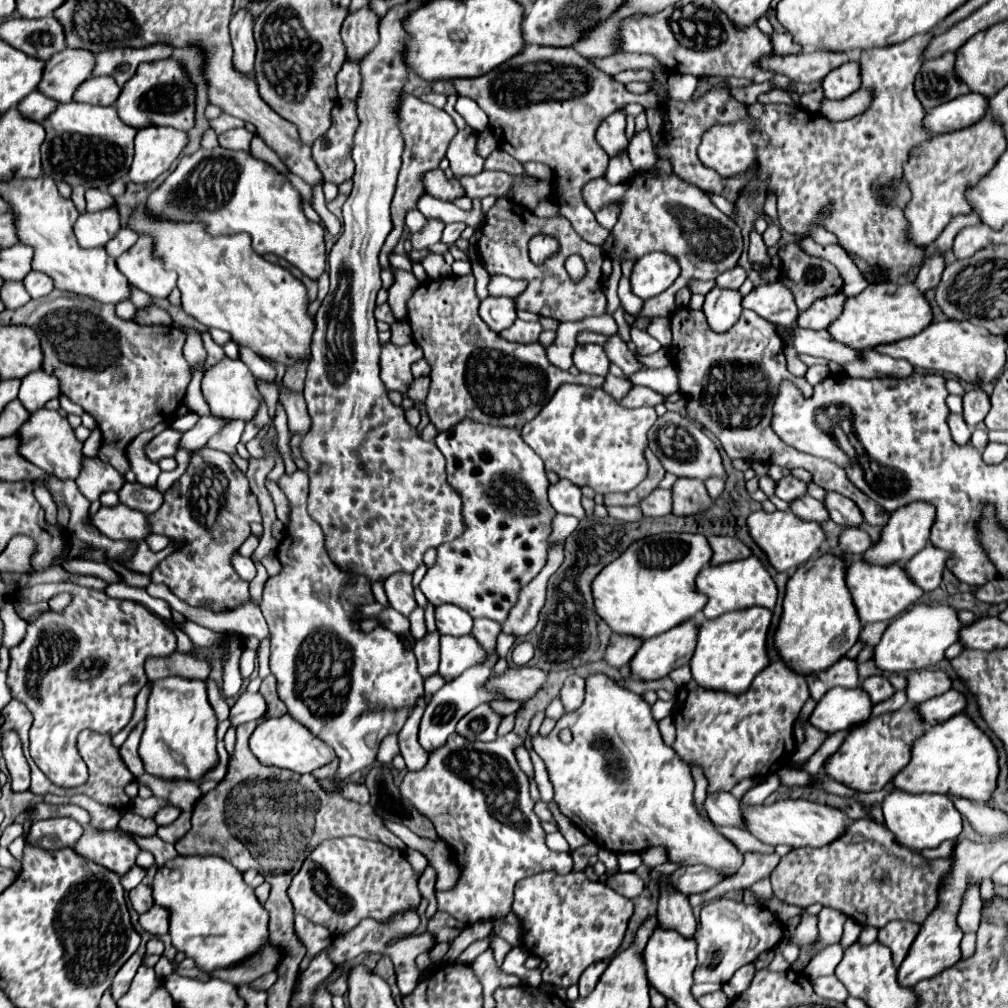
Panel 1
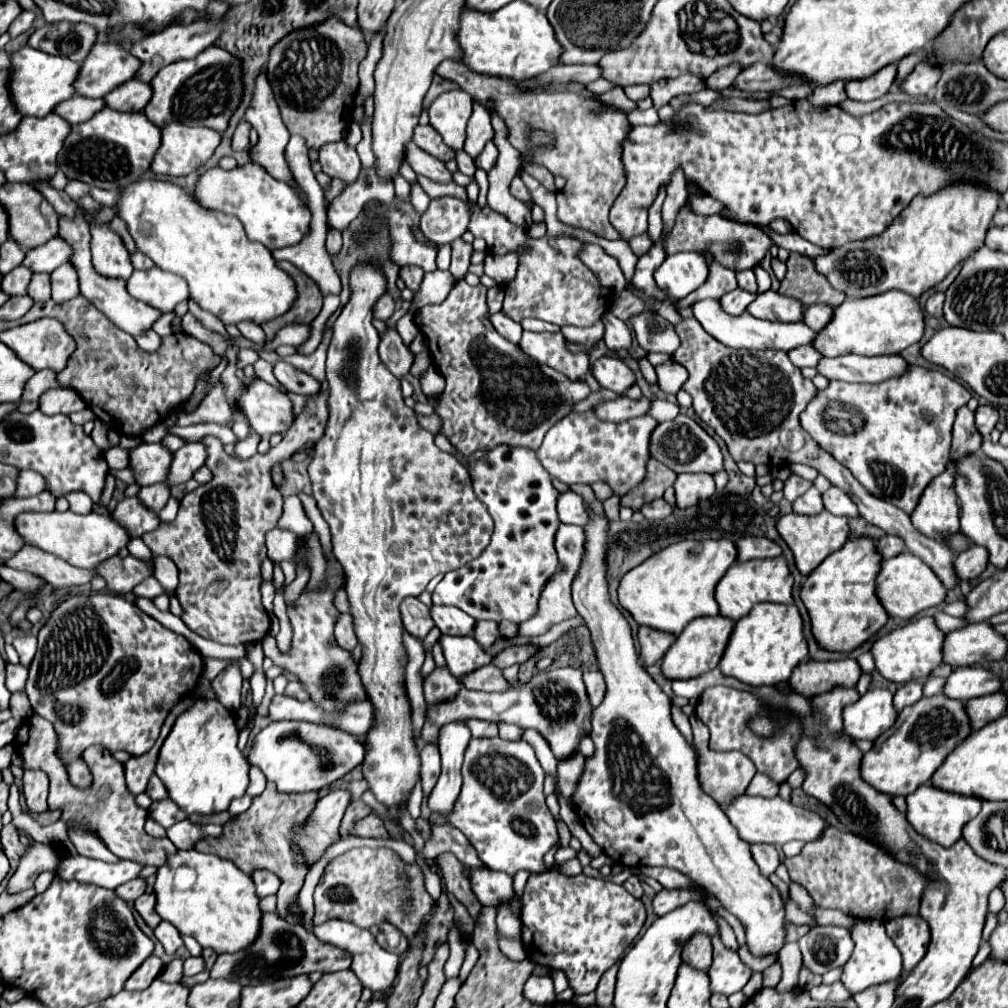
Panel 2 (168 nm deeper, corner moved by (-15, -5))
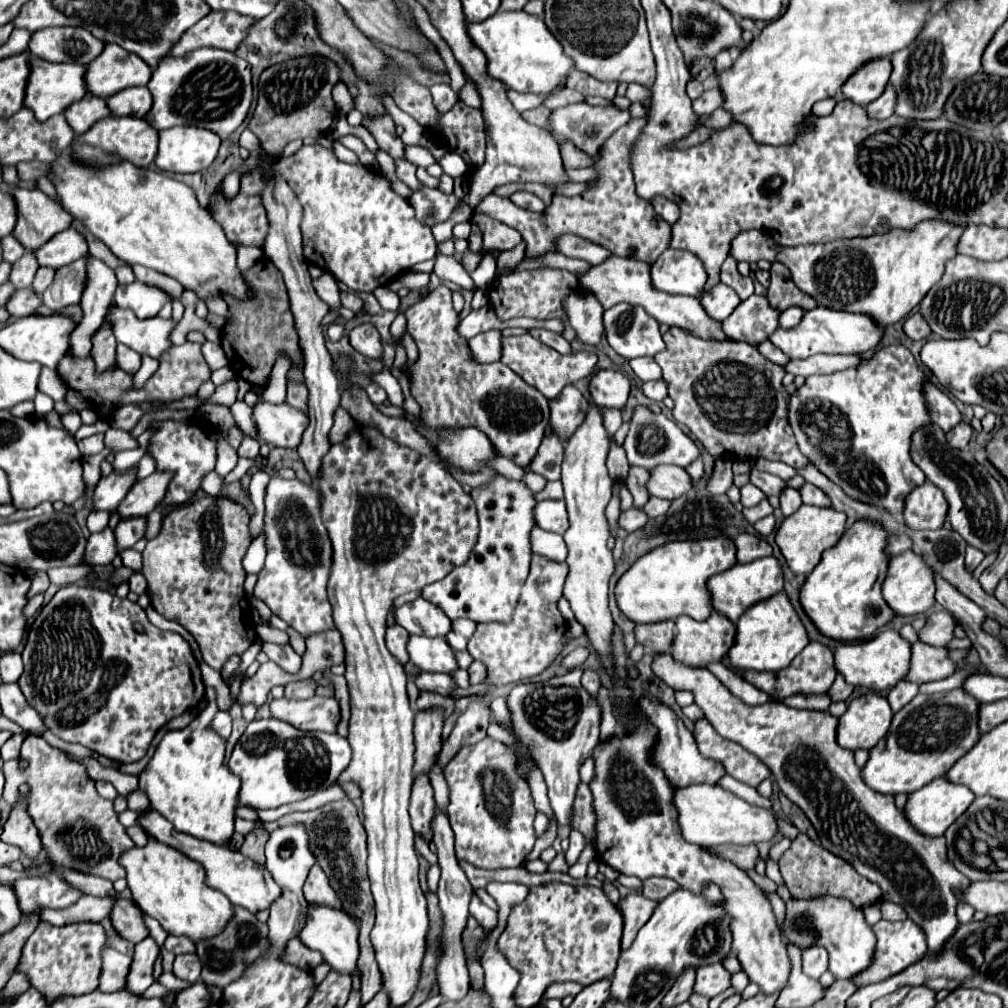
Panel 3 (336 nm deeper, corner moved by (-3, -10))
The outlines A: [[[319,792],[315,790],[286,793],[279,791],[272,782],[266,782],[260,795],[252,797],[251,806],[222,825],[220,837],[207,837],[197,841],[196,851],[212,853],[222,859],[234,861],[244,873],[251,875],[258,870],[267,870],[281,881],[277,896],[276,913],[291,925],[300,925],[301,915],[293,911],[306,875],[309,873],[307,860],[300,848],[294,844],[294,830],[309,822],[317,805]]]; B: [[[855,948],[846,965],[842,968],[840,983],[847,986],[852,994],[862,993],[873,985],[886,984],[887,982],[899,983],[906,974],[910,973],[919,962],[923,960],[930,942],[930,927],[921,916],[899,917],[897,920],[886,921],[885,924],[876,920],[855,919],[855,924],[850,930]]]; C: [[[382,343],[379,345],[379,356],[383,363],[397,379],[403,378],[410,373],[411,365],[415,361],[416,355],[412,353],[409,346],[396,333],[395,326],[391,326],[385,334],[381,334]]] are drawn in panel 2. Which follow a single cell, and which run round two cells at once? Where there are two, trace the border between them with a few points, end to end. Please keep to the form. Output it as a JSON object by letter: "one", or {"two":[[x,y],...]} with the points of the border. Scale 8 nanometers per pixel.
{"A":"one","B":{"two":[[884,924],[886,934],[901,955],[902,968],[906,973]]},"C":"one"}

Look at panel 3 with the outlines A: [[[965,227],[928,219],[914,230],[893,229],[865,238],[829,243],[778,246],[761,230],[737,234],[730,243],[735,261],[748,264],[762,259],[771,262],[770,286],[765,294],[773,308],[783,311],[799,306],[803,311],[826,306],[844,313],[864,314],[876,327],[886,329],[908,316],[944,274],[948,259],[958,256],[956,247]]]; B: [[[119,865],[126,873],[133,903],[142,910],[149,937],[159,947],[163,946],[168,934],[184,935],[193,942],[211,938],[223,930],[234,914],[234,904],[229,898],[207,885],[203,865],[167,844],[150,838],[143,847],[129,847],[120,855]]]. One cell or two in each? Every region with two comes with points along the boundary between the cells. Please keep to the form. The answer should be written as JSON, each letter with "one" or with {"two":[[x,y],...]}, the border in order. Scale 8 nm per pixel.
{"A":{"two":[[772,263],[779,261],[788,270],[790,279],[802,291],[810,295],[817,304]]},"B":{"two":[[142,913],[150,915],[168,933]]}}

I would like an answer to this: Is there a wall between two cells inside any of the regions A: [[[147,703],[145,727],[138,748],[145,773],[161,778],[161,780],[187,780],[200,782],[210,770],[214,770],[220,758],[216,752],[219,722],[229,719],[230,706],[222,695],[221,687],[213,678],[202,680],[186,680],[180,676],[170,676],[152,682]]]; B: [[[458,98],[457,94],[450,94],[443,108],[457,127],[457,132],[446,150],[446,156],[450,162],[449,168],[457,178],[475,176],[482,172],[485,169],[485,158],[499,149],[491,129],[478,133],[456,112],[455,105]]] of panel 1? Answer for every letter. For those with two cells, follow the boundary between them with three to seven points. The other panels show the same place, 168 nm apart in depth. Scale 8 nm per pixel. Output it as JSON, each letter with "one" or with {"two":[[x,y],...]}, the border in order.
{"A":{"two":[[205,681],[207,700],[219,721]]},"B":{"two":[[479,133],[475,150],[484,159]]}}

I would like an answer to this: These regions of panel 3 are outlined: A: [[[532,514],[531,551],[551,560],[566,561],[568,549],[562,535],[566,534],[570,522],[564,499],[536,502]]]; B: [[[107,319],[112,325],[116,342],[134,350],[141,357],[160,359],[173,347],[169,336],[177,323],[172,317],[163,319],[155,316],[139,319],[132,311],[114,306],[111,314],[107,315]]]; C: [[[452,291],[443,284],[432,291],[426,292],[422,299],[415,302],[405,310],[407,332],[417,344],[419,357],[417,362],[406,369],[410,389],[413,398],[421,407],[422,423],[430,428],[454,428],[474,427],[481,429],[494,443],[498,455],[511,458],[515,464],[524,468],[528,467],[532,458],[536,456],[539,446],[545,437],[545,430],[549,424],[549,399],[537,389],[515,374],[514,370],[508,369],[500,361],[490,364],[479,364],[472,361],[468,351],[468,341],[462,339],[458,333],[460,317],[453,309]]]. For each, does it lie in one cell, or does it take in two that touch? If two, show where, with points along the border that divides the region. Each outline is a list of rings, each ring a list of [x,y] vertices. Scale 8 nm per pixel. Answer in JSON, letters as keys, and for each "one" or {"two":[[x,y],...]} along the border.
{"A":{"two":[[534,525],[536,524],[548,532],[561,535]]},"B":"one","C":"one"}

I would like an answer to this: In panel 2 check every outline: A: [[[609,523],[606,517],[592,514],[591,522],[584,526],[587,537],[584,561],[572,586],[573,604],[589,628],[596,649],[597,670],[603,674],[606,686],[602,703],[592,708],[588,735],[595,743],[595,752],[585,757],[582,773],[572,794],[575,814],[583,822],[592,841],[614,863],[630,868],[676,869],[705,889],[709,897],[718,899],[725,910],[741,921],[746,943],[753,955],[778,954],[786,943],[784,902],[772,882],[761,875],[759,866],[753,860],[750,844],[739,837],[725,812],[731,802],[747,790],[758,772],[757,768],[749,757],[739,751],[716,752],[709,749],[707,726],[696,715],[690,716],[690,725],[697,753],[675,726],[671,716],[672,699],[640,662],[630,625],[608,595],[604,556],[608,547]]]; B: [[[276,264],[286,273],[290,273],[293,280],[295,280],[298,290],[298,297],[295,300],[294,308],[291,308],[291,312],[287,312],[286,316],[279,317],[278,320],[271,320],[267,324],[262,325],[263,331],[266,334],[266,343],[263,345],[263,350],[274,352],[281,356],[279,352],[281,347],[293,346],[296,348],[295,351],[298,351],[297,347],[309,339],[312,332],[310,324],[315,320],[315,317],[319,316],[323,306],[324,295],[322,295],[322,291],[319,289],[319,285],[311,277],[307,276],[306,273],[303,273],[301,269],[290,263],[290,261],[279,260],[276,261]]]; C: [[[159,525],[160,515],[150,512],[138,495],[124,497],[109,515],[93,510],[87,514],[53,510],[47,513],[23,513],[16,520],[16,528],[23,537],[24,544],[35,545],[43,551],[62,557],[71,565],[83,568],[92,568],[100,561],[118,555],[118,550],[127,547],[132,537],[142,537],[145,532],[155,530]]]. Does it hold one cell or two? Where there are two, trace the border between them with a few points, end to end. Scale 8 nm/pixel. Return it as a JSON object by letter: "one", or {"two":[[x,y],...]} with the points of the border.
{"A":{"two":[[697,753],[695,756],[696,768],[700,784],[724,811]]},"B":{"two":[[309,324],[288,322],[266,342]]},"C":{"two":[[113,513],[123,525],[133,536]]}}

